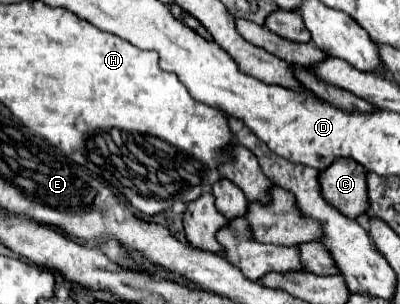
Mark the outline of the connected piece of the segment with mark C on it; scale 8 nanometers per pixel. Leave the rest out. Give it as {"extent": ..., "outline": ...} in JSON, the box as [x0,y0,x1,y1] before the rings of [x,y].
{"extent":[320,158,368,218],"outline":[[[340,158],[330,170],[320,172],[320,186],[326,202],[340,210],[346,218],[358,218],[368,212],[366,170],[354,160]]]}

